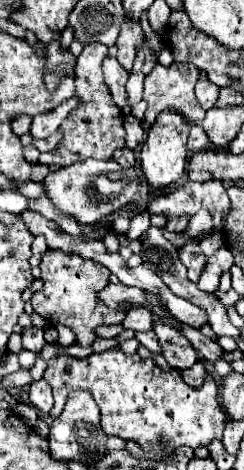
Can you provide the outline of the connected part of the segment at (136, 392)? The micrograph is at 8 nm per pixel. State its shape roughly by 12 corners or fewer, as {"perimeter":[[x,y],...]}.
{"perimeter":[[105,350],[47,362],[51,416],[67,392],[99,400],[105,434],[145,452],[221,440],[225,410],[207,372]]}

